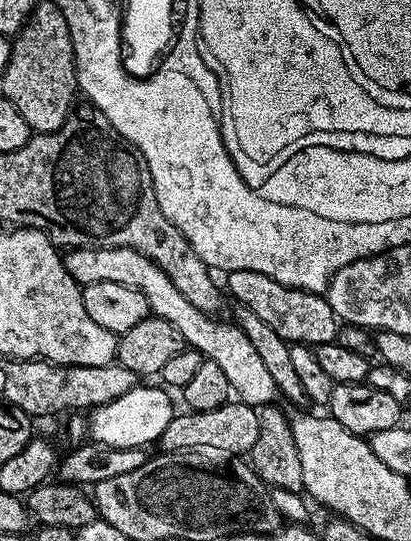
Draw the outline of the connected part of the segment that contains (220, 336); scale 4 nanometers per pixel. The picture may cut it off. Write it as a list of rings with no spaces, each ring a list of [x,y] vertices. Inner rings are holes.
[[[70,249],[63,254],[63,258],[66,271],[70,271],[70,275],[81,287],[90,283],[122,283],[122,287],[134,287],[134,291],[142,291],[142,295],[146,295],[149,314],[166,319],[170,323],[170,327],[174,327],[174,331],[178,331],[178,335],[182,335],[187,348],[198,350],[204,356],[205,361],[213,361],[225,373],[233,394],[239,400],[245,401],[253,407],[271,405],[277,400],[278,394],[274,379],[269,374],[268,368],[263,365],[262,359],[250,343],[250,339],[246,339],[244,332],[235,323],[228,322],[227,325],[224,321],[216,321],[220,319],[211,313],[198,311],[198,307],[194,307],[194,303],[190,303],[190,299],[186,299],[182,295],[182,291],[178,291],[178,287],[174,287],[174,283],[170,283],[170,277],[162,271],[162,267],[158,267],[153,261],[146,259],[146,255],[133,249]]]

